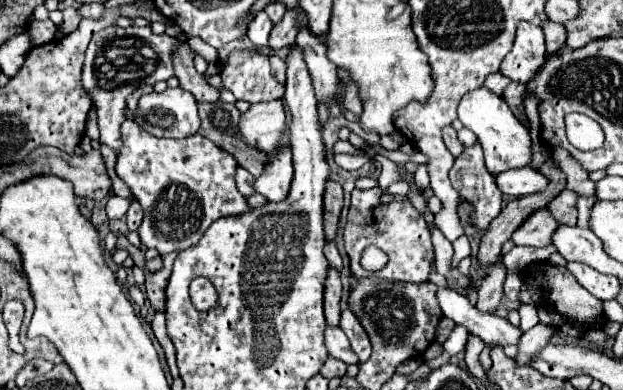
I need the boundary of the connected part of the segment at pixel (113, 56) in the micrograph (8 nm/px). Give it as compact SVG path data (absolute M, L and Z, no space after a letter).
M108 26L92 36L92 42L86 50L86 62L82 72L82 86L90 94L92 102L98 108L100 124L100 142L108 144L112 150L120 148L120 124L124 122L126 96L132 94L138 86L156 84L158 80L168 80L174 76L172 54L180 42L168 34L156 36L150 26L136 28L118 28Z

